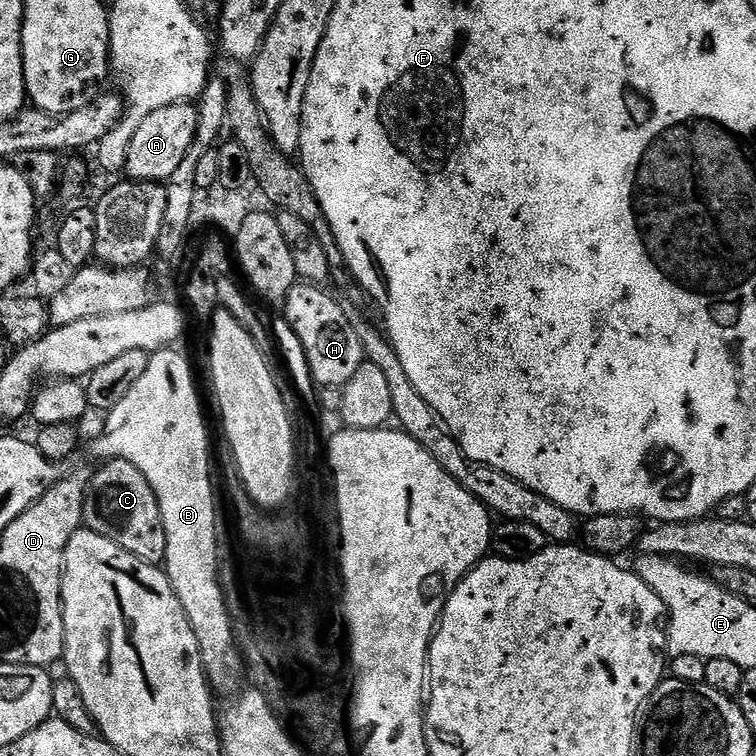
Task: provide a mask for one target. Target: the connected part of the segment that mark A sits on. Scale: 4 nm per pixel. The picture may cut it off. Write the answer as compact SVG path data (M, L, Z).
M188 102L154 110L140 123L138 130L134 130L134 138L130 138L127 175L133 180L167 182L196 140L196 114L197 109Z

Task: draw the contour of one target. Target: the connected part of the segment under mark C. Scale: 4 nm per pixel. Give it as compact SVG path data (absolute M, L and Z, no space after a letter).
M112 458L101 464L104 465L97 470L96 476L94 472L90 480L92 493L90 503L84 510L87 531L110 538L122 546L122 550L142 558L142 562L163 565L166 558L166 530L162 526L158 498L154 490L150 490L150 482L146 482L142 470L128 460Z

